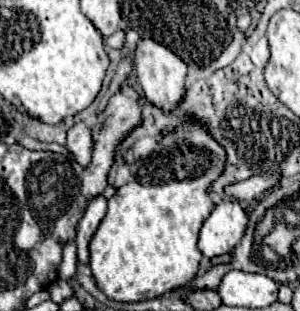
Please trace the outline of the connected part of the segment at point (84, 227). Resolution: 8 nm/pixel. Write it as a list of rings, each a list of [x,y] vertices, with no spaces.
[[[96,196],[94,200],[88,202],[88,206],[78,222],[76,244],[78,244],[78,258],[82,262],[88,262],[88,244],[90,244],[92,234],[96,232],[98,224],[102,222],[102,218],[106,214],[106,206],[108,206],[108,200],[104,196]]]

